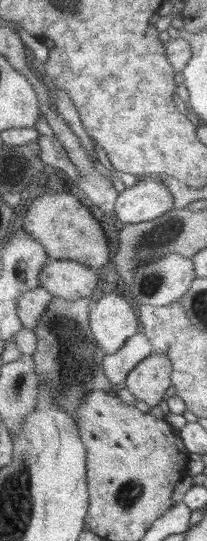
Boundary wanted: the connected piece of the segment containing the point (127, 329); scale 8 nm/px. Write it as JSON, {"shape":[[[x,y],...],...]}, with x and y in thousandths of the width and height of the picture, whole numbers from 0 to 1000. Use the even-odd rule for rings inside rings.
{"shape":[[[575,545],[478,553],[440,575],[440,612],[512,656],[565,652],[604,630],[662,616],[662,604],[667,582]]]}

